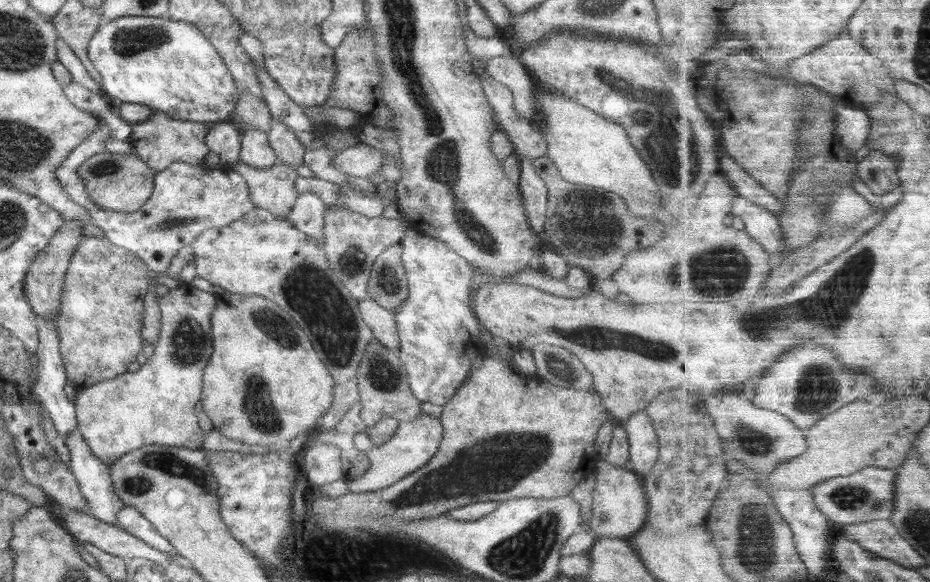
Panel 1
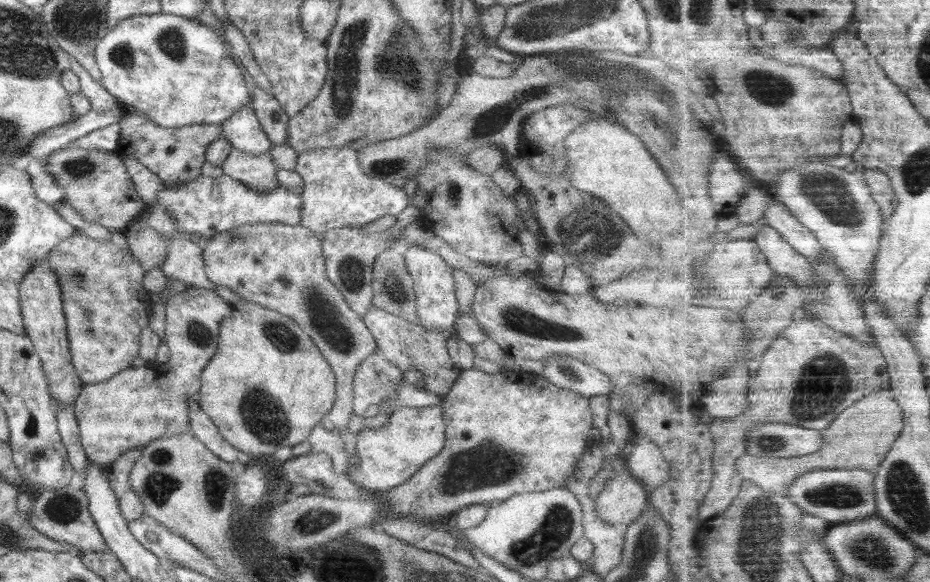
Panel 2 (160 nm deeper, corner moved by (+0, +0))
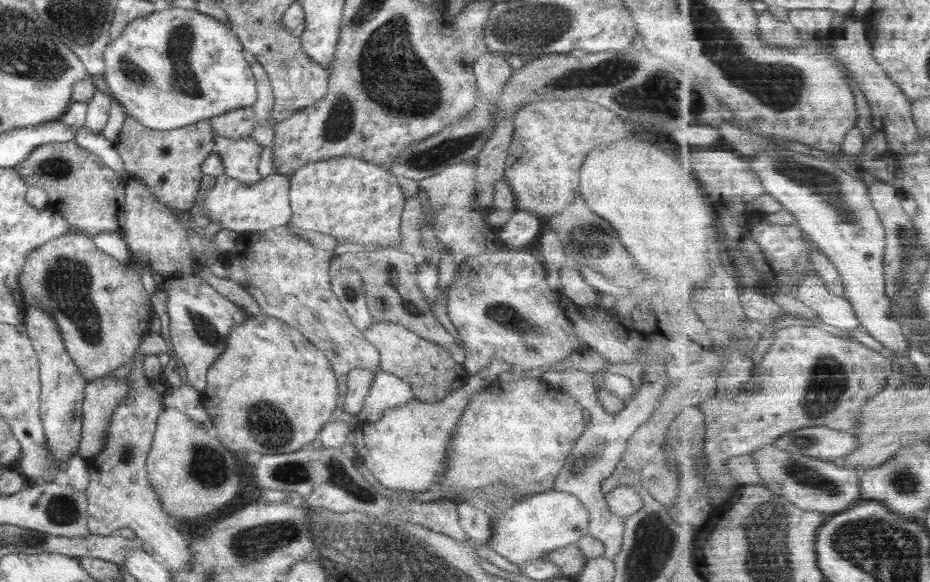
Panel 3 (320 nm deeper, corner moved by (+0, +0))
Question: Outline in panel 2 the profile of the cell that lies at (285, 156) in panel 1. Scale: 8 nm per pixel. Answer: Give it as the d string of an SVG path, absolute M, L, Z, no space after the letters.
M258 85L253 88L249 105L253 108L264 133L272 144L287 144L289 116L283 112L280 103L269 92Z

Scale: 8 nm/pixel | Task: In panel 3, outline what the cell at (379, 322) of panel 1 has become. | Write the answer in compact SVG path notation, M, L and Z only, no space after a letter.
M373 321L363 332L368 342L378 350L379 368L408 383L418 401L435 403L442 401L449 393L464 386L471 377L462 365L452 359L449 351L423 338L421 334L396 322Z

